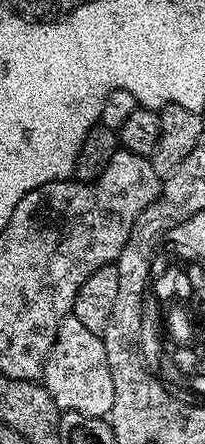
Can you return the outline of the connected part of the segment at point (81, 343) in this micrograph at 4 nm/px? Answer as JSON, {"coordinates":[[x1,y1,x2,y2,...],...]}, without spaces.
{"coordinates":[[71,314,58,326,54,346,48,351,42,383,50,398,65,412,104,418,114,406,114,378,110,374,110,362,106,362,104,341,97,333,86,330]]}

